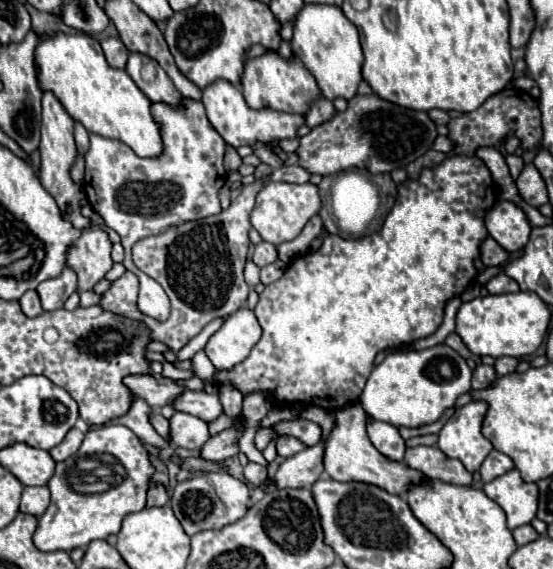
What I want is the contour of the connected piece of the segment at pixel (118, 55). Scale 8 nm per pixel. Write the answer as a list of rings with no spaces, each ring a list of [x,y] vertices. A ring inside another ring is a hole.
[[[109,37],[109,39],[103,39],[101,41],[101,47],[103,47],[103,53],[107,57],[107,63],[111,67],[117,67],[117,69],[123,69],[127,65],[127,57],[129,57],[129,51],[127,47],[123,45],[123,41],[119,37]]]

